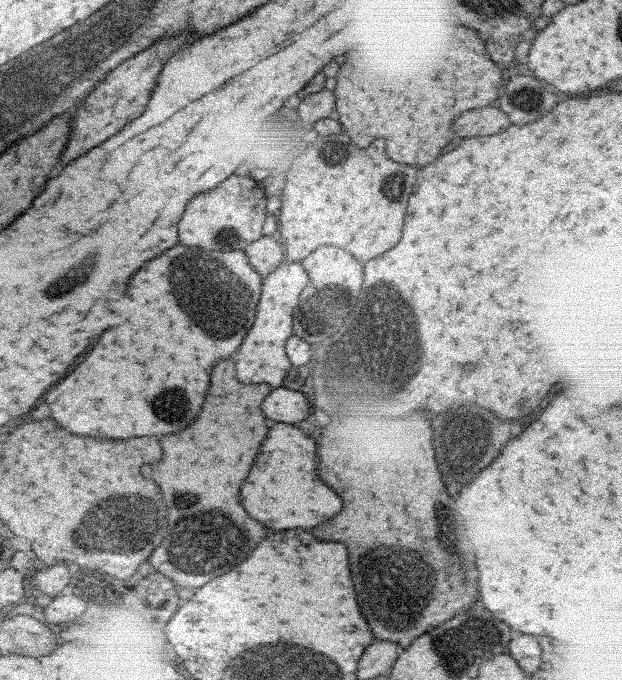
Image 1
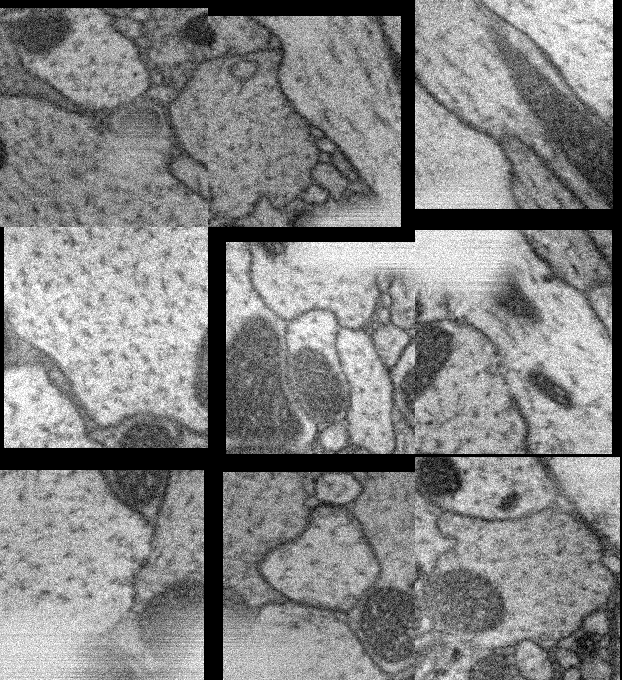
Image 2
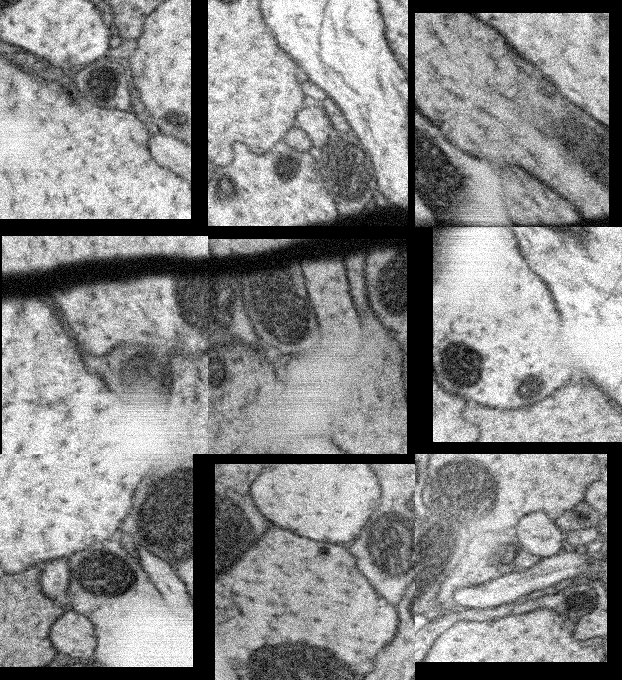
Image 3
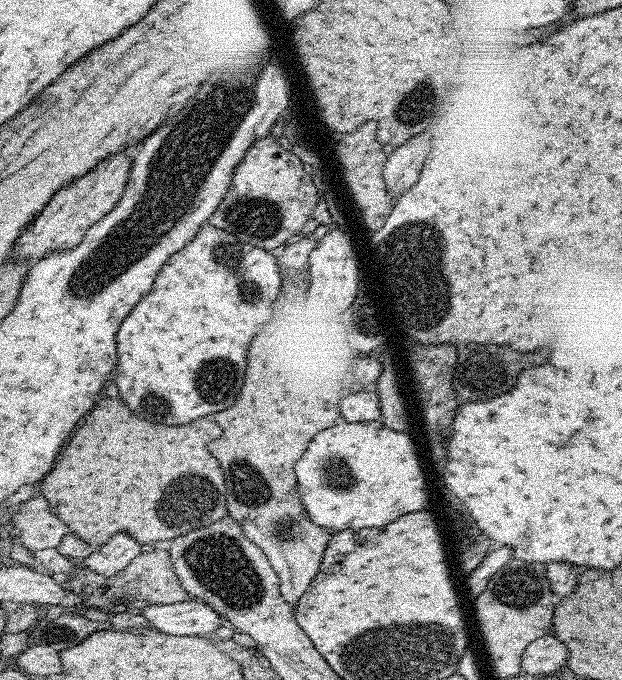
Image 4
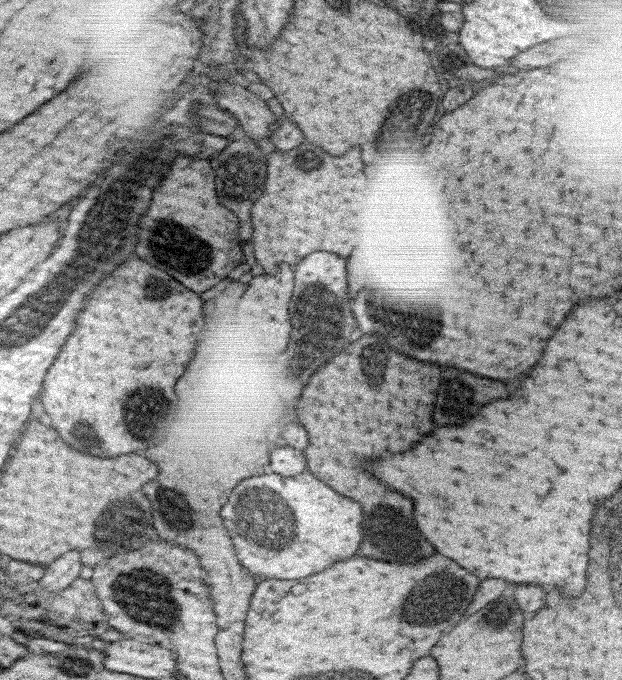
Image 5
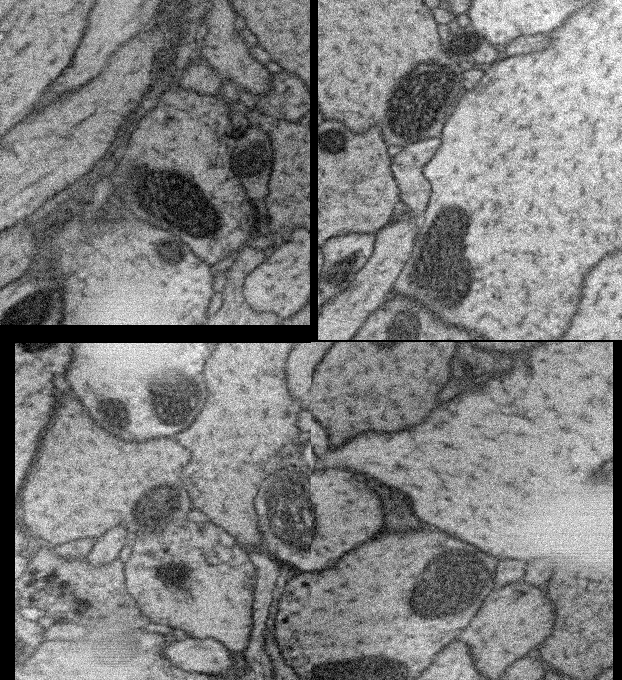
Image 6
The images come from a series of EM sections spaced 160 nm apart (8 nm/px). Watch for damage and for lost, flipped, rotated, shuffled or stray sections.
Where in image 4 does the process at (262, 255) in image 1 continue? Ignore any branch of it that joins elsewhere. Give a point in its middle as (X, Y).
(292, 395)

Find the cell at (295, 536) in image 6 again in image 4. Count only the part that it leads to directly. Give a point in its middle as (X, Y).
(358, 476)

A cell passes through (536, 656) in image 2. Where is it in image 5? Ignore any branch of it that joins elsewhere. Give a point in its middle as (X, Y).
(62, 574)

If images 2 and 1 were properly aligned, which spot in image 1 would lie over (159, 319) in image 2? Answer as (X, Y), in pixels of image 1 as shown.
(470, 293)

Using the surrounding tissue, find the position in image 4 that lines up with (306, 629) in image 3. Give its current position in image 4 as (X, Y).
(382, 612)

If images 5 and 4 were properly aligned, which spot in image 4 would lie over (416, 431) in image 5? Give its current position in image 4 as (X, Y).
(432, 396)

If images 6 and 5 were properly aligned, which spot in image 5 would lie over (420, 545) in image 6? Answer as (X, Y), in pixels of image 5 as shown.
(405, 557)

